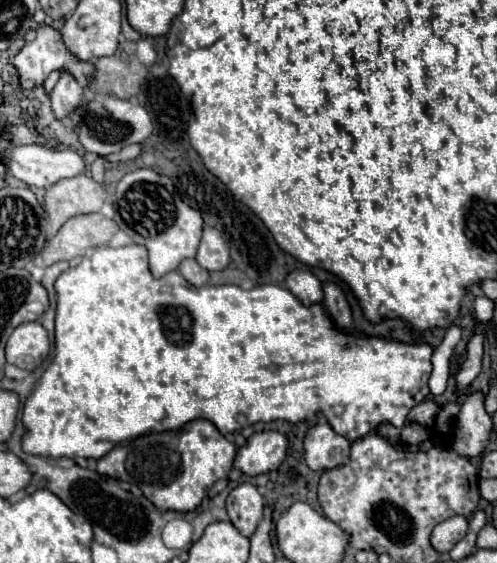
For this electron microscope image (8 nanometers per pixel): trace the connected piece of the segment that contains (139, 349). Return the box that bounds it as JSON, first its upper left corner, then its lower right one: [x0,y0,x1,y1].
[22,245,432,461]

